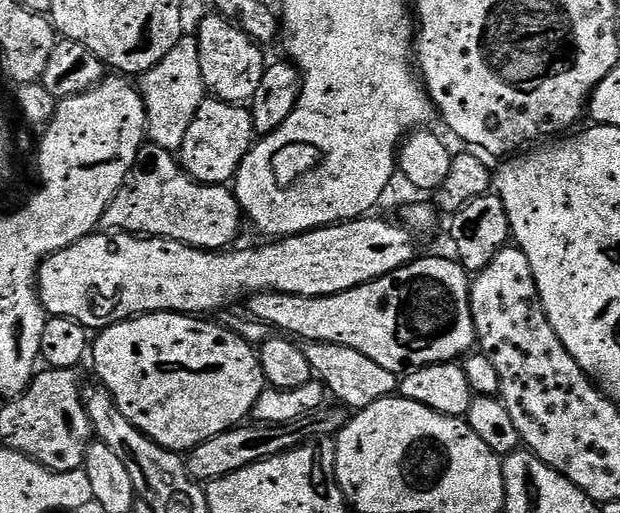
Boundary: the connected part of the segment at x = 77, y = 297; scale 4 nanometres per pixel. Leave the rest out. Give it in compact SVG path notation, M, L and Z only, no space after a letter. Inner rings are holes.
M364 216L356 218L349 222L341 222L334 226L323 226L320 230L307 230L304 234L295 234L292 238L280 238L278 240L268 241L267 246L263 246L260 250L235 250L236 248L228 249L226 252L216 252L213 250L200 250L198 246L186 246L177 240L169 240L168 238L149 238L146 236L136 236L134 234L125 234L122 232L112 236L107 232L96 232L85 236L81 240L77 240L73 244L69 244L69 248L65 248L61 252L51 254L47 259L39 265L39 276L37 279L37 289L39 299L44 310L53 318L68 318L74 322L80 322L81 325L87 327L88 331L98 332L106 330L107 327L117 324L118 322L128 322L131 318L138 318L141 314L161 314L170 312L172 314L189 314L192 316L207 316L210 315L210 310L219 310L222 306L227 306L230 302L235 302L246 299L252 294L296 294L297 296L305 296L306 298L320 298L321 296L329 296L330 294L340 294L346 290L357 288L366 282L377 280L381 276L393 273L397 268L408 266L409 263L415 261L417 251L415 251L416 235L408 230L406 226L395 222L382 222L376 216Z

